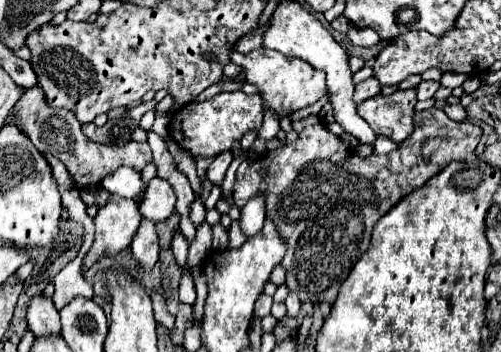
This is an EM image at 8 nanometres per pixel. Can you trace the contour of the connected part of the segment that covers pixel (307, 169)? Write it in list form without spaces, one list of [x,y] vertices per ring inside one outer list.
[[[437,107],[415,113],[415,127],[411,137],[403,141],[401,147],[389,155],[373,153],[369,157],[359,157],[357,153],[349,151],[339,141],[337,135],[329,133],[323,127],[323,121],[315,115],[301,121],[293,121],[293,129],[299,133],[299,139],[295,143],[287,143],[285,147],[271,151],[271,155],[267,155],[265,159],[253,163],[245,159],[241,163],[233,189],[233,201],[235,205],[247,203],[253,195],[257,195],[257,191],[265,193],[267,217],[275,221],[277,231],[287,245],[287,253],[281,263],[287,269],[287,285],[291,291],[299,295],[301,301],[311,301],[311,303],[317,301],[333,303],[337,299],[341,283],[347,279],[347,273],[367,251],[375,223],[405,195],[423,187],[433,175],[443,171],[451,161],[467,159],[467,155],[475,151],[481,139],[481,129],[477,125],[469,121],[455,123]]]

